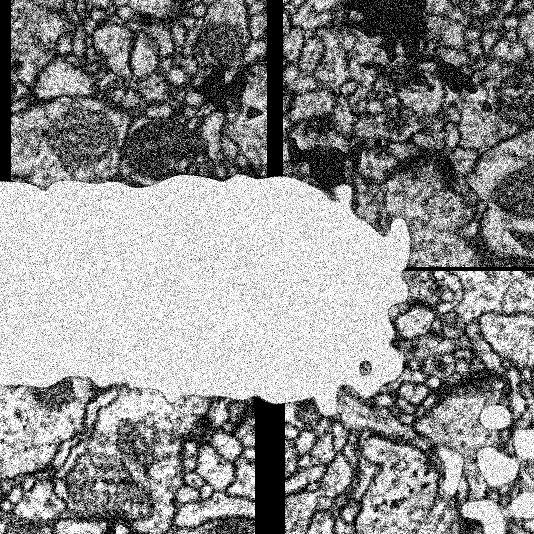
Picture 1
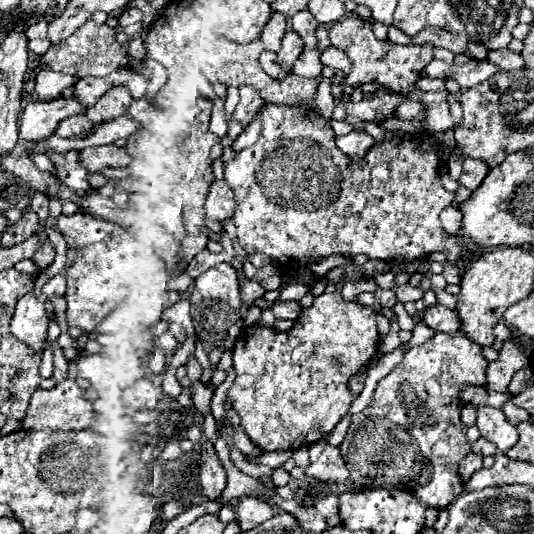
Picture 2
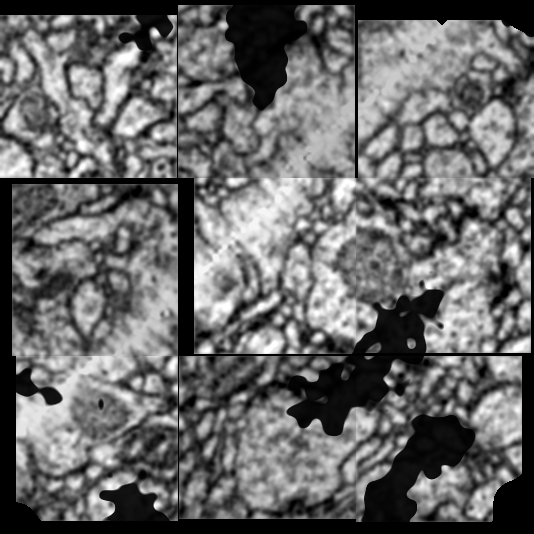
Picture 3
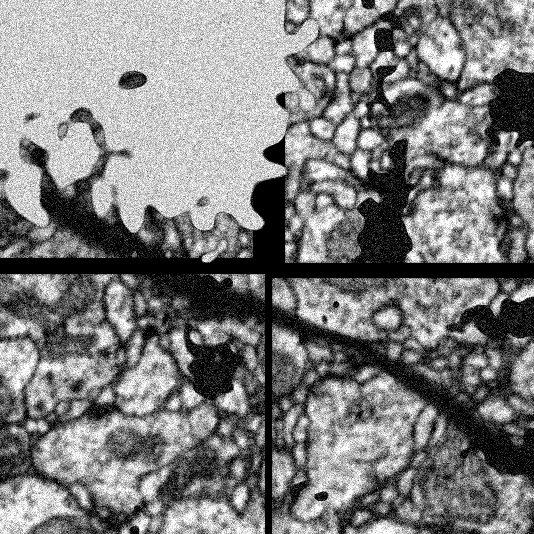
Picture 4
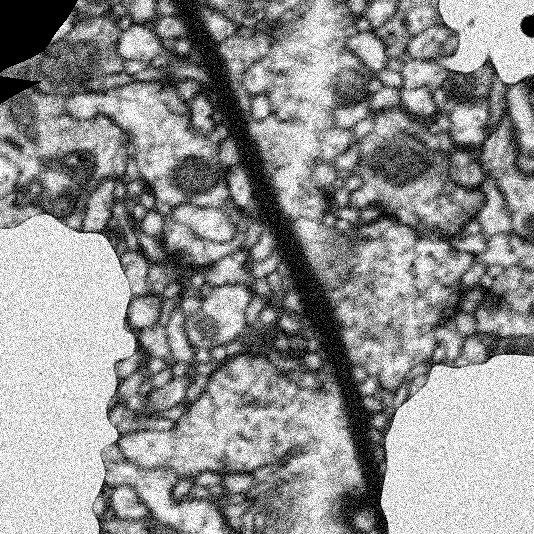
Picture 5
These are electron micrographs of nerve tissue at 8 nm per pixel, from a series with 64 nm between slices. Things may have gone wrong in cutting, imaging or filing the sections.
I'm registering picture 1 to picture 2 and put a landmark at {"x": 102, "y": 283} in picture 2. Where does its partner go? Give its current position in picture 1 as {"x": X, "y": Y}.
{"x": 394, "y": 503}

